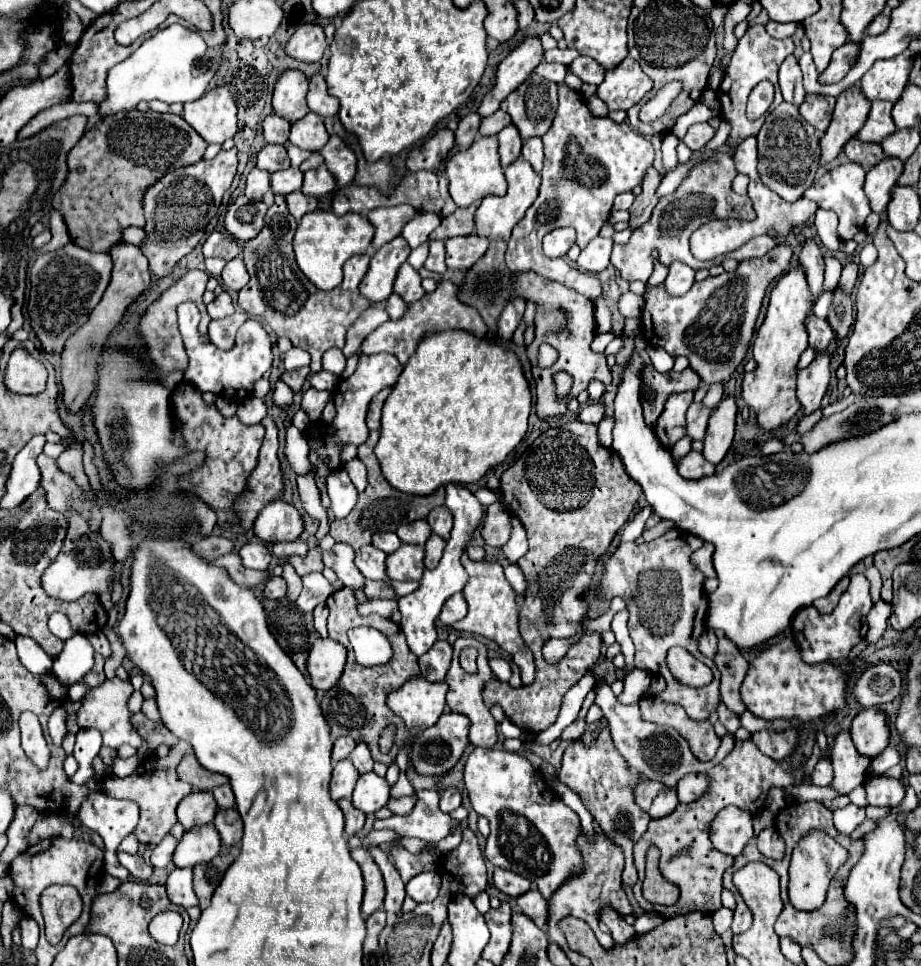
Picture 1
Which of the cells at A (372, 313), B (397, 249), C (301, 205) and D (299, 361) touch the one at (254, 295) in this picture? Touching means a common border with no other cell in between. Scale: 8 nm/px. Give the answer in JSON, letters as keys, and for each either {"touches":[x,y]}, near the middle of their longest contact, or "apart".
{"A":{"touches":[351,323]},"B":{"touches":[361,281]},"C":{"touches":[288,209]},"D":{"touches":[306,351]}}

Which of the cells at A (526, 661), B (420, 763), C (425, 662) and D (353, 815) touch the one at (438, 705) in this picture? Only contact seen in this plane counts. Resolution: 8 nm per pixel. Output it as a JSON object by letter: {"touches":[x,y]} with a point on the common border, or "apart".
{"A":"apart","B":{"touches":[429,726]},"C":{"touches":[431,680]},"D":"apart"}

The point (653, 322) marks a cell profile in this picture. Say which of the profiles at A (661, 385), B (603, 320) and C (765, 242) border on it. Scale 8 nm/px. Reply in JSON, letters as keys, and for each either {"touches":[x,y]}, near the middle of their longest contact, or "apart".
{"A":{"touches":[695,373]},"B":"apart","C":{"touches":[759,257]}}

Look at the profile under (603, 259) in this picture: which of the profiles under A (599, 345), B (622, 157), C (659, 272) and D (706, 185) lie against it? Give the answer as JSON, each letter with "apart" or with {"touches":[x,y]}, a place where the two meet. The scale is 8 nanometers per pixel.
{"A":"apart","B":{"touches":[583,271]},"C":"apart","D":{"touches":[610,253]}}

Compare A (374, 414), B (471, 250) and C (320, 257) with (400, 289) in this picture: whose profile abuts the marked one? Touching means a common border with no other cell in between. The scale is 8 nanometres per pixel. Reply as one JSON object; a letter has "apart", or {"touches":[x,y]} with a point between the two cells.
{"A":"apart","B":"apart","C":"apart"}

